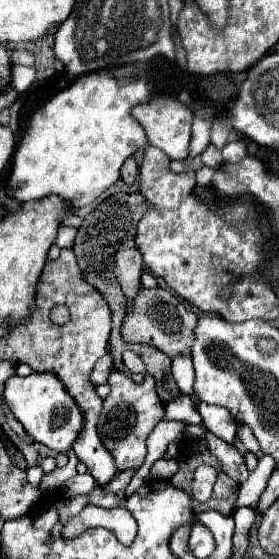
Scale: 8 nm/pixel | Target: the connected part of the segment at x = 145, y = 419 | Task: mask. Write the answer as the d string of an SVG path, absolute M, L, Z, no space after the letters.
M144 366L144 372L132 372L132 373L145 373L144 379L140 384L138 382L134 382L134 380L130 380L124 372L118 372L118 370L112 370L110 372L110 378L108 378L108 384L112 386L112 390L110 390L110 394L104 398L104 408L102 408L102 414L100 414L100 420L98 420L98 436L102 438L102 444L106 444L106 450L110 450L110 454L112 454L112 458L114 458L114 462L116 462L116 466L118 466L118 470L138 470L140 466L142 466L142 462L144 462L144 458L146 458L146 438L148 438L148 434L154 430L154 426L162 420L162 416L164 416L164 408L166 408L166 404L158 398L158 394L156 394L156 380L154 377L148 372L146 372L146 368Z

